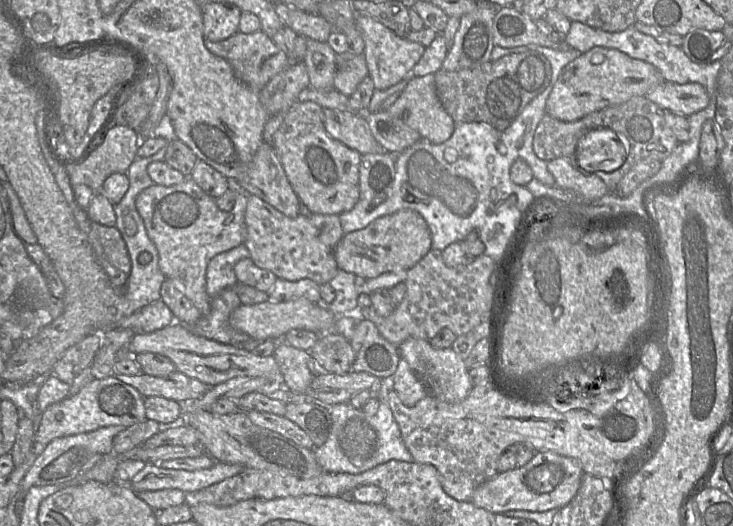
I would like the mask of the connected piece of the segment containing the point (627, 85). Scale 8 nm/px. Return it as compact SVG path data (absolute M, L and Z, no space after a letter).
M594 47L567 64L546 101L545 113L564 122L577 121L606 107L617 106L634 96L645 96L665 80L651 64L604 47Z

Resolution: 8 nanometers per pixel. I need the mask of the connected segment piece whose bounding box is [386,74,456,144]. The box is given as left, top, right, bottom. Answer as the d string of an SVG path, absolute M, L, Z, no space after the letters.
M433 74L412 76L396 101L386 111L417 131L423 140L435 144L449 139L456 126L456 122L445 111L437 96Z

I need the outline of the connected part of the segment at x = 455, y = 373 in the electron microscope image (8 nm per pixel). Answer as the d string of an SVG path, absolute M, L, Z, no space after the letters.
M409 337L399 346L400 357L405 359L415 376L423 383L429 395L436 399L454 404L464 400L472 391L469 369L465 361L460 358L452 347L437 349L431 346L428 340Z

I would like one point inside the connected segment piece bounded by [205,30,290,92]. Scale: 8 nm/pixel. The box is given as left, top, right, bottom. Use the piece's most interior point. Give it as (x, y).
(255, 59)

